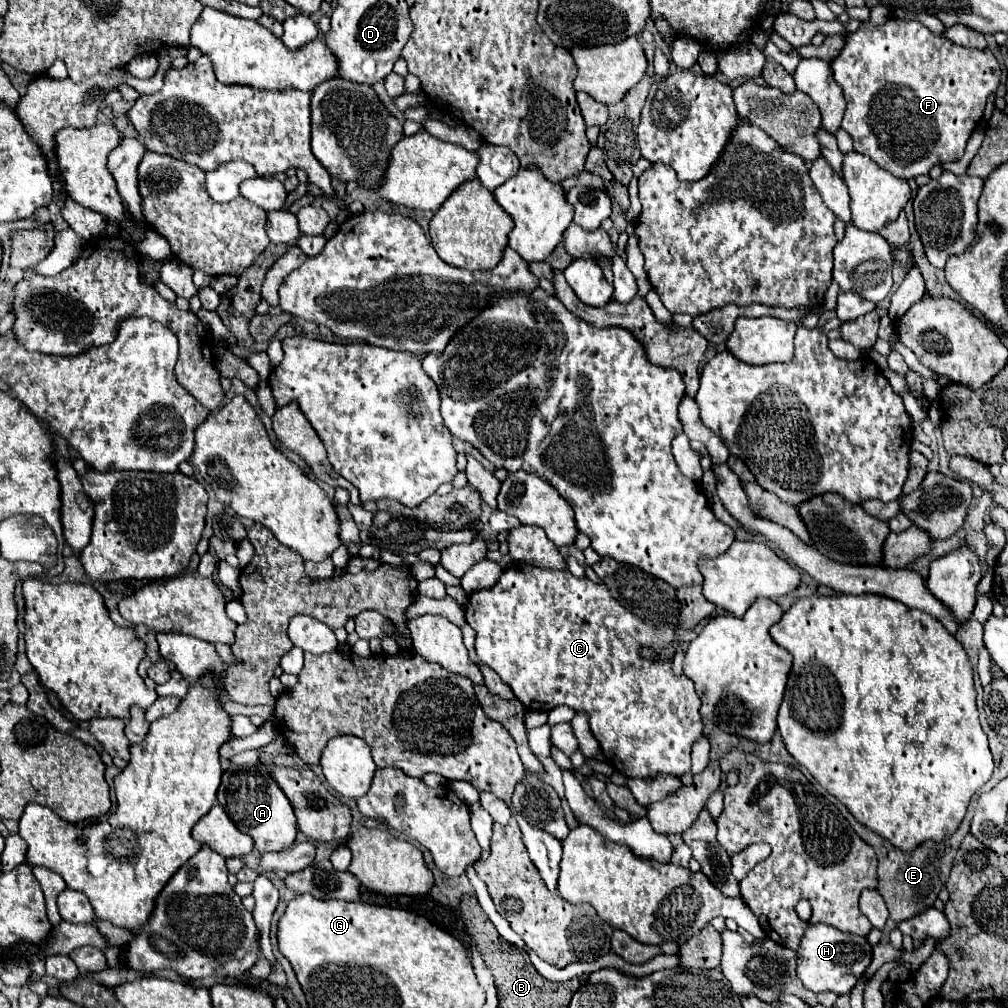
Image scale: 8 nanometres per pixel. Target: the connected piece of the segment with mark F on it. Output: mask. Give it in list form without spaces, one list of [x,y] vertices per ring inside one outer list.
[[[890,18],[884,26],[862,22],[862,28],[846,38],[842,52],[832,62],[834,80],[844,90],[846,114],[842,128],[852,136],[854,150],[870,156],[878,166],[902,180],[928,174],[934,166],[956,162],[982,118],[986,100],[1000,84],[1000,66],[994,54],[976,48],[964,48],[930,32],[916,20]]]

